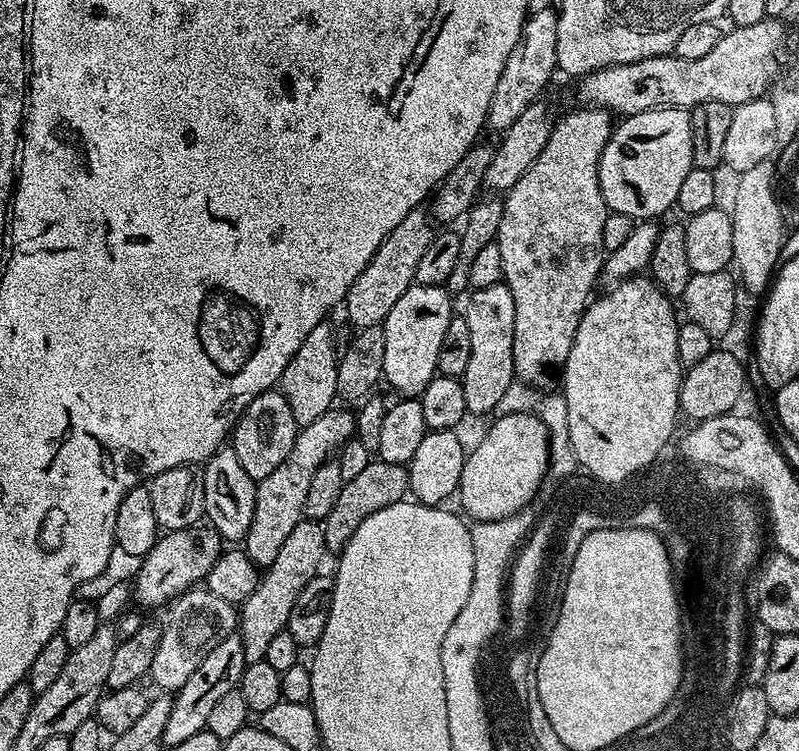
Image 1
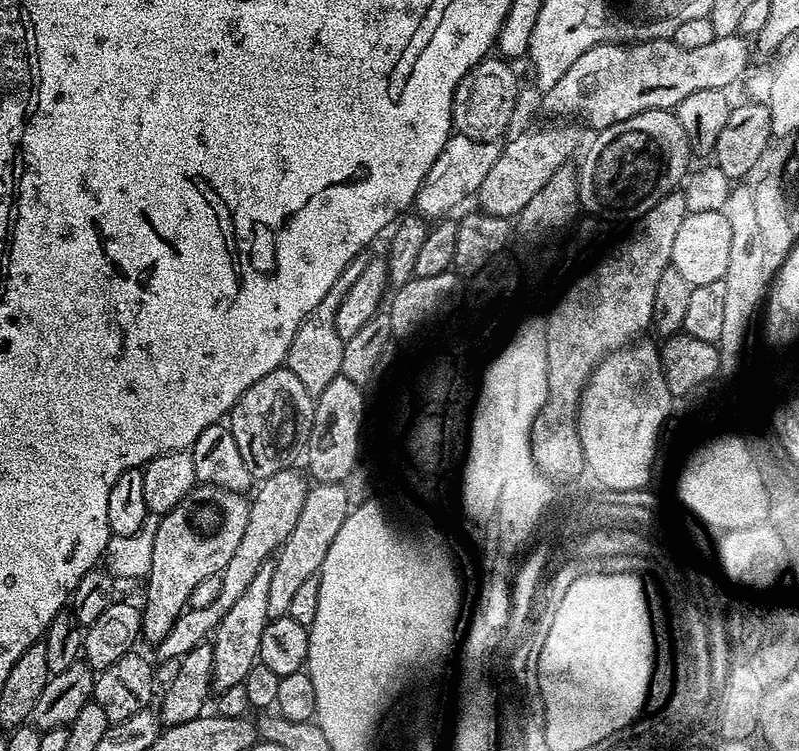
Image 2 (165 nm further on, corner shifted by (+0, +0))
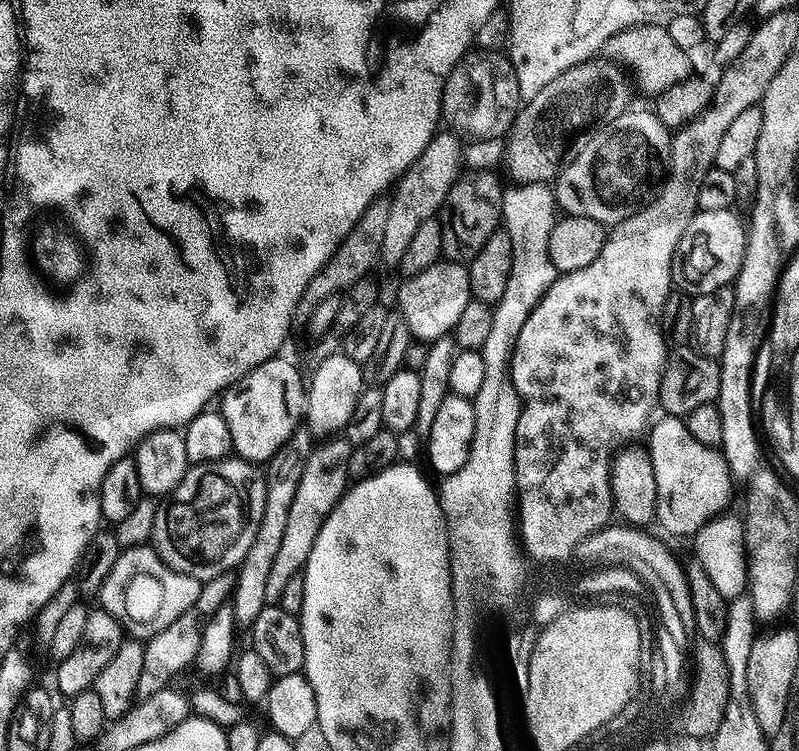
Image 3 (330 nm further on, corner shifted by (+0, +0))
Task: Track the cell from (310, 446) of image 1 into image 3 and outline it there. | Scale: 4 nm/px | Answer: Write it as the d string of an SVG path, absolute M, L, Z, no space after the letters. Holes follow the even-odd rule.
M232 572L205 579L200 586L198 602L194 602L194 606L186 610L182 618L174 618L174 622L170 622L166 630L158 630L158 634L148 639L144 644L142 675L138 678L138 690L136 691L137 701L150 698L152 694L158 694L158 690L169 687L177 676L188 670L184 668L191 669L195 665L198 646L202 646L202 630L205 620L214 614L214 610L218 610L229 601L235 587L236 577Z

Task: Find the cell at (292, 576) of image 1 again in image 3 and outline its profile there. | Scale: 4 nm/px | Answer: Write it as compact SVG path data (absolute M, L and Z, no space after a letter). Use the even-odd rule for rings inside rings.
M328 438L317 443L308 455L306 470L302 470L302 482L298 482L298 494L294 494L294 503L290 506L282 546L274 558L269 576L266 577L266 605L279 605L286 582L303 573L310 558L310 550L314 550L314 541L318 539L318 530L322 530L326 518L350 487L348 463L352 450L353 446L348 440Z

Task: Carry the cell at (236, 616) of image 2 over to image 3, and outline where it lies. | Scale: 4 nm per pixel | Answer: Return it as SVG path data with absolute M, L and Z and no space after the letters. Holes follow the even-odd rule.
M298 430L282 446L282 450L278 450L278 454L266 461L266 506L262 522L258 526L258 534L254 534L250 550L246 550L246 558L235 573L236 587L230 597L237 625L250 626L266 606L266 577L269 576L274 558L282 546L290 506L294 503L294 494L298 494L298 482L302 482L302 470L306 470L308 455L312 453L313 447L313 434L308 430Z

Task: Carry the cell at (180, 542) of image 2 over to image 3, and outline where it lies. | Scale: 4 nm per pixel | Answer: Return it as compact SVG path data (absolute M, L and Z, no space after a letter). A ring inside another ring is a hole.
M225 458L209 464L193 464L173 492L157 507L150 541L160 559L176 572L197 578L221 576L239 569L246 550L258 534L266 506L266 476L251 460Z

